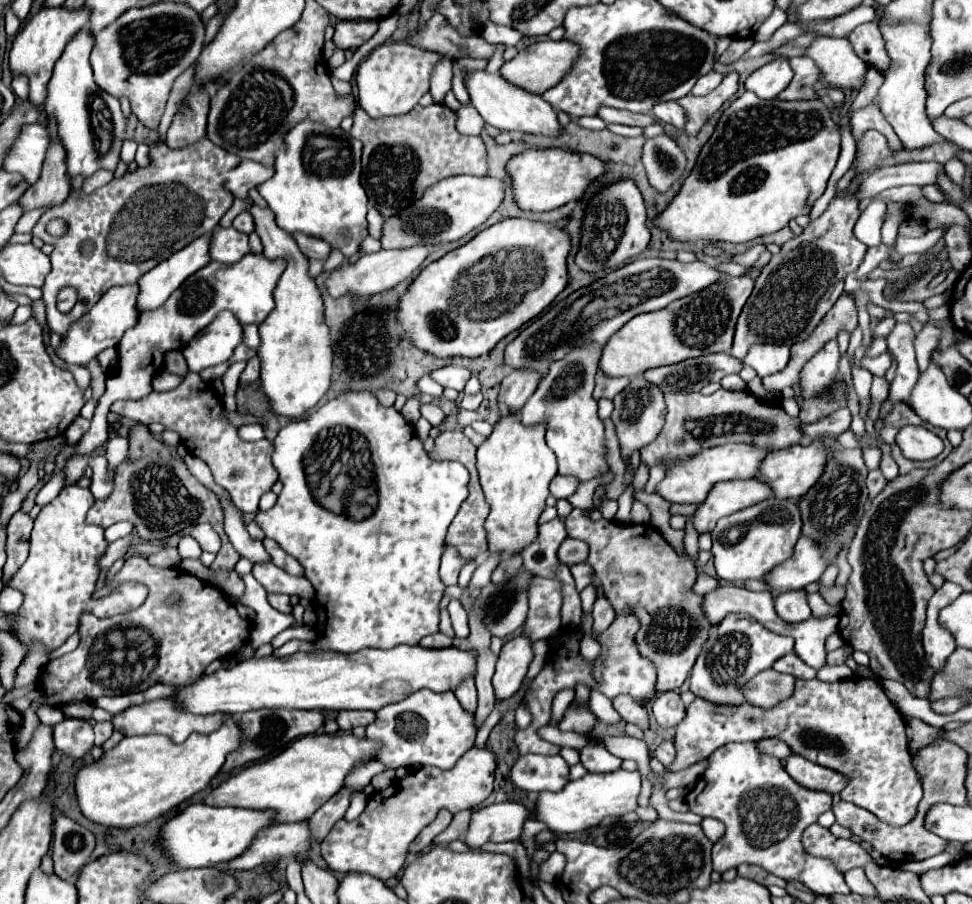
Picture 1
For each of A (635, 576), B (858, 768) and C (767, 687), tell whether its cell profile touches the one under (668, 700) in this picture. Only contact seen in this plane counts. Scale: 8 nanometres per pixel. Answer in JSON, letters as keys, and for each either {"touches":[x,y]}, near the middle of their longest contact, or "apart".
{"A":{"touches":[668,690]},"B":{"touches":[682,718]},"C":"apart"}

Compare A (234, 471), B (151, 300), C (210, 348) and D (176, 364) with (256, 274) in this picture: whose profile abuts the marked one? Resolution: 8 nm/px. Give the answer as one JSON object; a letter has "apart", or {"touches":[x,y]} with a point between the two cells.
{"A":{"touches":[129,399]},"B":{"touches":[175,289]},"C":{"touches":[214,320]},"D":{"touches":[165,353]}}

